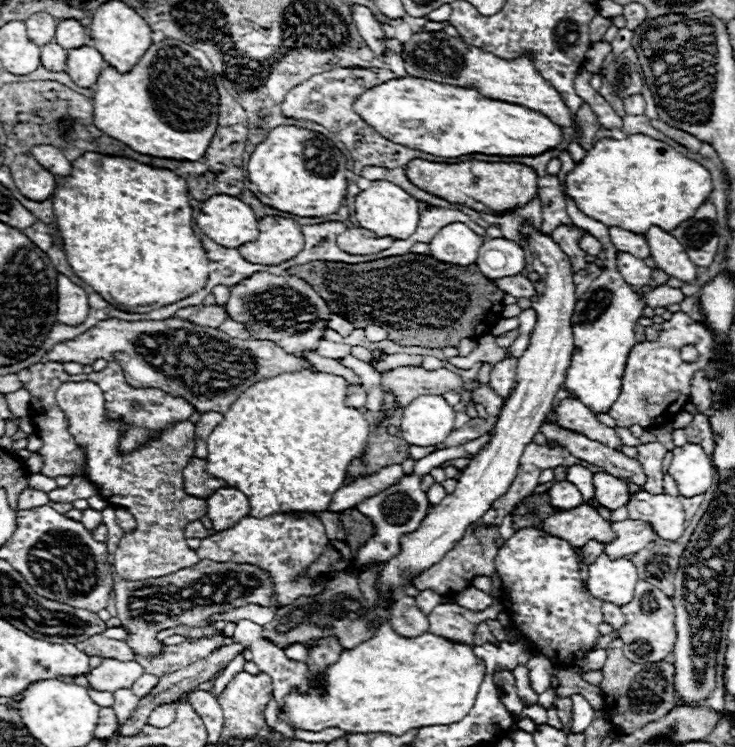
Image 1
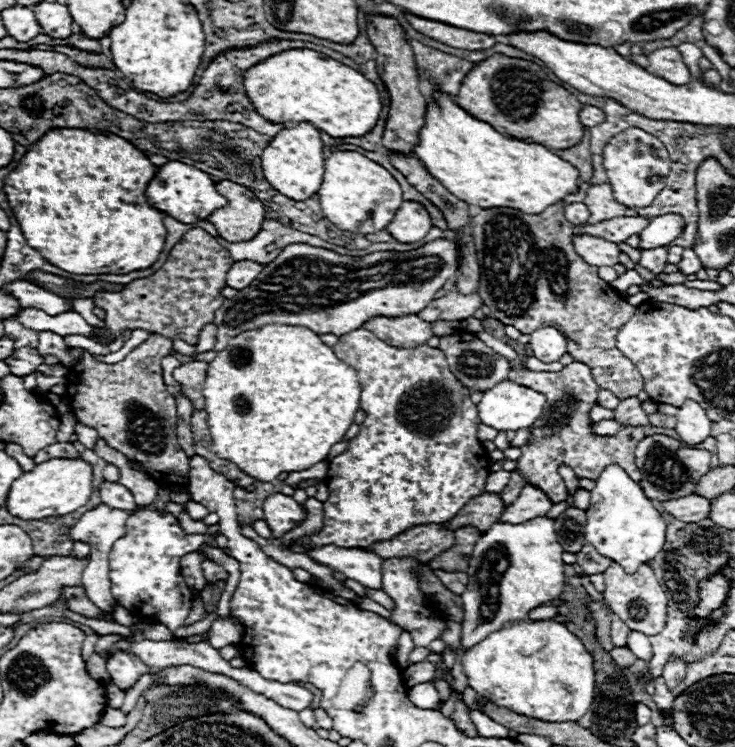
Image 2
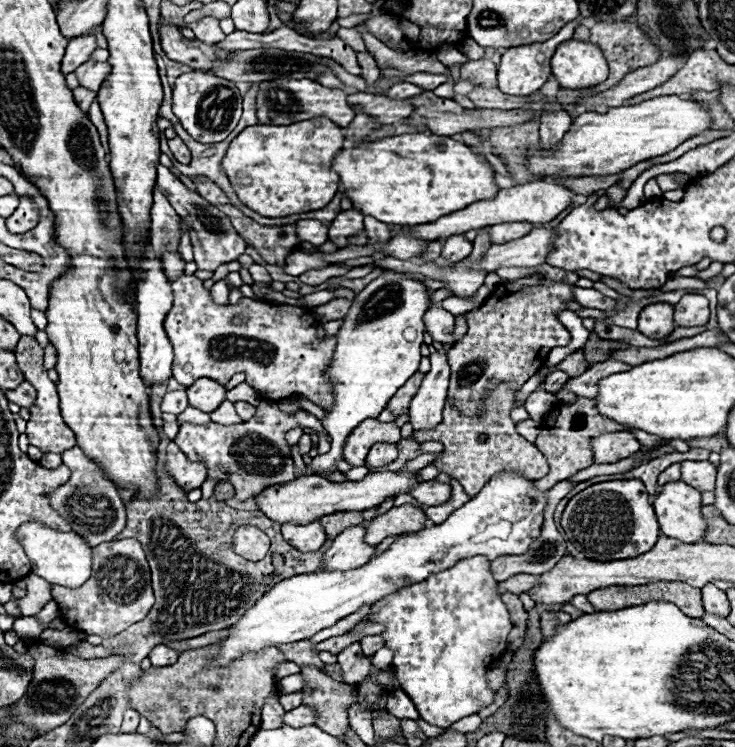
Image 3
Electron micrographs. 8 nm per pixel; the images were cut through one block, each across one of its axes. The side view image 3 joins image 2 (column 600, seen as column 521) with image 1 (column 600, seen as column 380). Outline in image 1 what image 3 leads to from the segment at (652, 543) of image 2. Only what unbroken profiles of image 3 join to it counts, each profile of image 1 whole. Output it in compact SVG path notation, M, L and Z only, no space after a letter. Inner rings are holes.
M600 554L588 568L590 592L596 598L624 606L634 596L634 586L638 582L638 570L628 558L610 558Z

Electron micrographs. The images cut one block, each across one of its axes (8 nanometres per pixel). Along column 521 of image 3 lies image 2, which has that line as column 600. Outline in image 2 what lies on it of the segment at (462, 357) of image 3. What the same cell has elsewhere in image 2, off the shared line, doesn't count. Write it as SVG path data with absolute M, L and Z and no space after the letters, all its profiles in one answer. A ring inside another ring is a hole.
M558 202L538 216L506 208L480 210L472 218L472 230L482 270L480 296L482 302L492 310L490 316L518 328L522 334L530 334L538 326L558 326L558 330L566 334L568 354L574 360L590 366L600 388L610 390L618 400L638 396L638 392L644 388L642 376L636 366L616 348L616 334L634 316L636 306L624 302L618 290L610 288L602 278L598 278L596 266L590 266L578 258L572 244L574 226L564 218L564 206Z

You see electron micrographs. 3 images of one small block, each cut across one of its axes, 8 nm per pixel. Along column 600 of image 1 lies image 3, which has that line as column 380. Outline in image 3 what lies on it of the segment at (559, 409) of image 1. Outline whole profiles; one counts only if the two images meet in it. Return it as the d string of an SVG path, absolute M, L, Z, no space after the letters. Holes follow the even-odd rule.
M366 418L352 430L348 436L348 446L344 448L344 460L352 466L358 468L364 464L368 450L376 442L392 442L396 444L400 440L400 428L394 426L394 422L378 422L376 418Z

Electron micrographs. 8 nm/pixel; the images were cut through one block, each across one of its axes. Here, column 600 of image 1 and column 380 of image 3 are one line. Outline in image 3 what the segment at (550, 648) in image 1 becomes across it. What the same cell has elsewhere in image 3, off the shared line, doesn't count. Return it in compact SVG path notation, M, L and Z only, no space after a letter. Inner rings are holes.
M482 556L460 560L452 568L432 574L424 582L408 584L374 604L374 608L380 608L374 622L386 626L382 638L388 648L396 650L392 666L396 668L396 678L402 684L402 690L416 704L422 720L444 730L448 730L454 722L490 706L496 696L486 682L486 672L490 664L506 652L506 636L512 624L502 598L496 594L496 582L492 580L488 568L490 562Z

